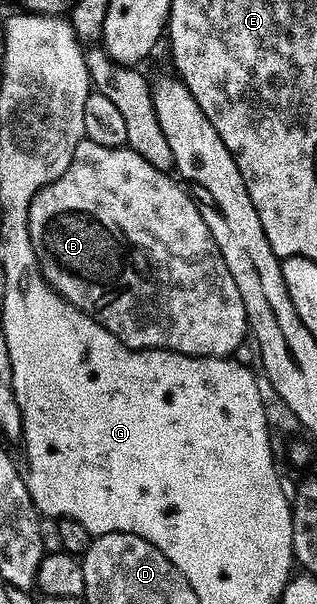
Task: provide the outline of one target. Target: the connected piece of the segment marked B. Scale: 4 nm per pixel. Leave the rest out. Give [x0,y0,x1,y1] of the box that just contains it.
[28,138,249,357]

